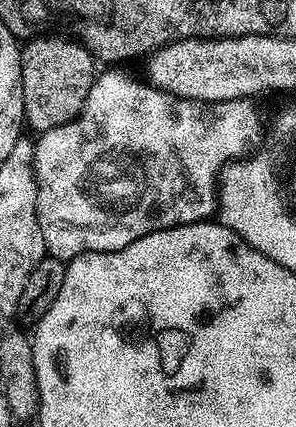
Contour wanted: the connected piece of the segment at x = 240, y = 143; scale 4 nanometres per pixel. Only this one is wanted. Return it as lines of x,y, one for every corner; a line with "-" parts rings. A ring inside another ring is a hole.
107,69
96,74
95,84
85,97
85,105
79,110
76,119
57,129
42,132
34,140
35,144
35,180
37,181
37,217
41,225
43,240
47,246
47,255
52,259
70,261
90,251
116,251
125,249
133,241
148,235
150,231
160,231
175,227
178,223
201,223
210,220
217,211
217,178
228,161
237,159
248,150
247,142
259,135
258,117
251,99
234,99
224,103
202,103
192,99
182,99
167,91
158,91
142,78
134,79
126,75
123,69

